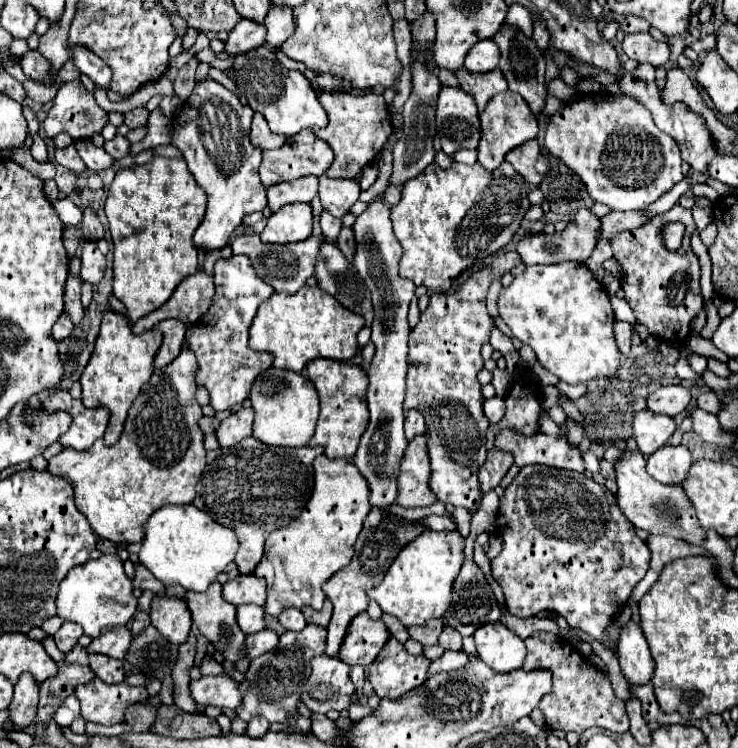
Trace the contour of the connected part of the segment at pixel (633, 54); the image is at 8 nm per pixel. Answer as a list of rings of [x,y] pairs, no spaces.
[[[628,34],[622,42],[622,50],[628,58],[632,60],[638,60],[640,64],[644,62],[650,62],[652,66],[660,68],[668,62],[668,56],[670,56],[670,48],[668,44],[662,44],[662,42],[656,42],[650,34]]]

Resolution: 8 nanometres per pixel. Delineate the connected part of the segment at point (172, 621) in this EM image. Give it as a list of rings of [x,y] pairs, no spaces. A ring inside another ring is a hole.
[[[156,596],[152,600],[150,620],[152,626],[172,644],[184,644],[192,626],[188,606],[180,598],[170,596]]]

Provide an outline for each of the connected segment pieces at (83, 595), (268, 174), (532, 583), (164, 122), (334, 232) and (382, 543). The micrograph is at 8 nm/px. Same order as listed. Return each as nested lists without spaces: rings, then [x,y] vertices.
[[[104,554],[68,572],[68,576],[60,582],[56,614],[66,622],[80,624],[84,634],[96,638],[104,626],[126,626],[134,618],[138,600],[132,590],[132,580],[126,576],[118,554]]]
[[[304,130],[300,136],[288,138],[284,148],[262,154],[260,178],[264,186],[296,180],[308,174],[320,176],[332,164],[332,148],[328,148],[324,140],[318,140],[312,130]]]
[[[538,464],[522,468],[506,488],[504,498],[500,498],[498,534],[502,536],[504,548],[492,560],[492,574],[506,596],[510,614],[528,618],[548,610],[564,616],[572,628],[586,632],[594,640],[602,644],[610,642],[606,630],[612,626],[618,608],[628,602],[636,582],[648,570],[650,548],[638,538],[634,524],[620,512],[616,496],[606,486],[572,470],[544,468]]]
[[[156,108],[154,112],[150,112],[150,118],[148,118],[146,128],[148,128],[146,138],[142,142],[132,144],[132,150],[130,150],[130,156],[132,158],[136,154],[140,154],[142,150],[148,150],[148,148],[154,148],[154,146],[160,146],[160,144],[170,144],[172,124],[170,124],[170,118],[166,118],[160,108]]]
[[[324,210],[320,216],[320,224],[322,224],[322,232],[328,240],[334,240],[340,232],[340,226],[342,226],[342,222],[338,218],[334,218],[330,212],[324,212]]]
[[[390,514],[388,518],[384,518],[376,528],[364,528],[356,540],[356,552],[352,562],[348,564],[348,568],[342,568],[340,572],[336,572],[336,576],[332,576],[330,580],[324,582],[324,592],[330,598],[330,602],[334,604],[334,614],[332,620],[326,628],[328,632],[328,644],[326,644],[326,654],[328,656],[336,656],[336,652],[340,650],[340,644],[344,640],[344,632],[348,628],[348,624],[352,622],[352,618],[360,612],[364,612],[368,608],[368,596],[366,590],[376,586],[378,580],[384,578],[384,574],[388,572],[390,564],[394,562],[396,554],[410,544],[416,536],[420,536],[426,528],[422,528],[418,522],[414,520],[406,520],[402,516]]]

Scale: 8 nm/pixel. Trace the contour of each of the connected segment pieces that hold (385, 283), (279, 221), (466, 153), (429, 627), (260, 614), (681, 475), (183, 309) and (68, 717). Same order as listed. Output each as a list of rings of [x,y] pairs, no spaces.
[[[384,196],[368,204],[368,208],[356,218],[352,230],[356,236],[354,266],[372,294],[372,304],[374,304],[372,344],[376,346],[372,364],[366,370],[370,380],[366,394],[370,422],[360,438],[360,446],[352,462],[358,466],[358,470],[370,484],[372,506],[388,508],[394,504],[396,498],[396,476],[400,460],[404,456],[404,448],[408,446],[408,440],[404,436],[404,412],[402,412],[404,390],[406,390],[406,368],[408,368],[406,364],[408,334],[410,334],[406,316],[416,286],[412,284],[412,280],[402,280],[398,276],[398,262],[402,256],[402,248],[394,236],[390,222],[390,206],[386,204]]]
[[[286,204],[268,218],[260,238],[268,244],[290,244],[306,240],[312,234],[310,204]]]
[[[464,149],[452,155],[455,162],[472,165],[477,162],[477,151],[475,149]]]
[[[428,620],[422,626],[408,628],[410,638],[416,640],[416,642],[420,642],[422,646],[426,646],[426,644],[438,644],[440,632],[442,632],[442,620]]]
[[[244,604],[236,608],[236,622],[244,634],[260,632],[264,626],[264,608],[256,608],[256,604]]]
[[[662,446],[648,458],[648,474],[662,484],[682,484],[692,466],[686,446]]]
[[[204,270],[196,272],[180,282],[174,296],[162,308],[158,308],[156,312],[134,322],[132,332],[142,334],[142,332],[150,330],[152,326],[156,326],[164,318],[178,318],[186,326],[192,326],[208,312],[212,296],[214,296],[212,276],[208,276]]]
[[[72,694],[72,696],[68,696],[68,698],[62,702],[62,706],[56,710],[54,720],[56,720],[60,726],[70,726],[78,716],[80,716],[80,704],[78,704],[78,698]]]

